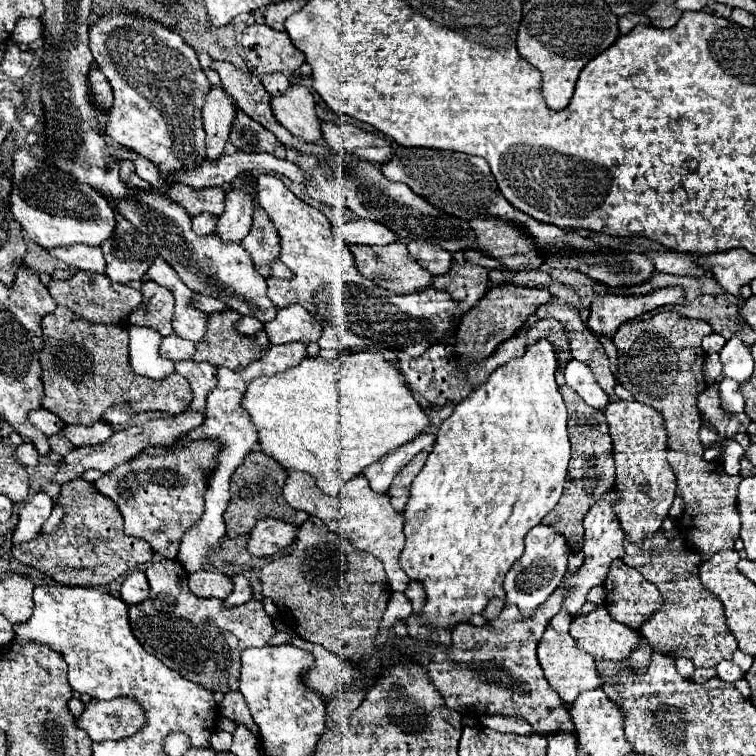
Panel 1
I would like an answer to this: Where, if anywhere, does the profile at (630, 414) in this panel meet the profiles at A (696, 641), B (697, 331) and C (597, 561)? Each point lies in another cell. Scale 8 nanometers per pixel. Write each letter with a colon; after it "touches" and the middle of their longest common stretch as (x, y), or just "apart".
A: touches (644, 539)
B: touches (661, 415)
C: touches (617, 514)

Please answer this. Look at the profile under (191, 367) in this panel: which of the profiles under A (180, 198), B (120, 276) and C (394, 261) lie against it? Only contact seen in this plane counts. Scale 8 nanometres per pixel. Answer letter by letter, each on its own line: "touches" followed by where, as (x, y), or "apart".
A: apart
B: apart
C: apart

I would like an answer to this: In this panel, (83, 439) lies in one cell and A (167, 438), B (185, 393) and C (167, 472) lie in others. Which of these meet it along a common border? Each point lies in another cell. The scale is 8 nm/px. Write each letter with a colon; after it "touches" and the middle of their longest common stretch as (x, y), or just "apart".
A: touches (97, 444)
B: touches (82, 423)
C: apart

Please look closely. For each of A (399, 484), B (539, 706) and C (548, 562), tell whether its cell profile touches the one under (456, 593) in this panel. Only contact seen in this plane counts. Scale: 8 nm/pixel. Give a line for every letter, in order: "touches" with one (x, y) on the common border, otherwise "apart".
A: touches (413, 478)
B: touches (459, 623)
C: touches (517, 560)

